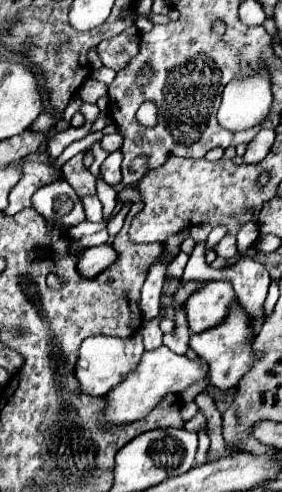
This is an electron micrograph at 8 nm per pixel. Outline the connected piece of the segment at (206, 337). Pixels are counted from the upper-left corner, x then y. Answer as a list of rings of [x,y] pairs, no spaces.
[[[235,304],[231,308],[229,316],[225,318],[225,322],[221,326],[217,326],[215,330],[205,330],[203,334],[191,336],[189,346],[201,360],[207,362],[211,386],[215,386],[219,390],[231,390],[231,388],[235,388],[235,382],[239,382],[239,378],[251,368],[251,344],[247,344],[247,340],[249,340],[247,314],[243,312],[243,308],[239,304]]]

